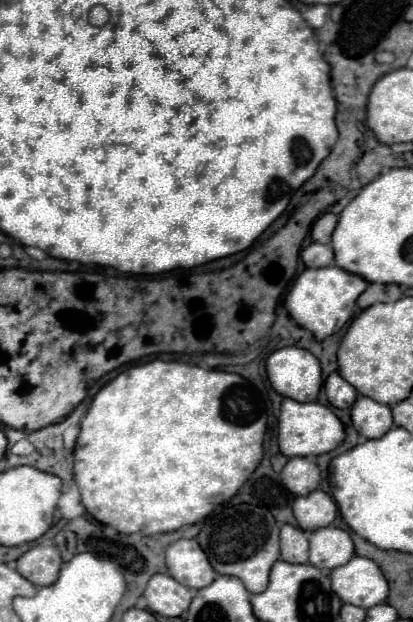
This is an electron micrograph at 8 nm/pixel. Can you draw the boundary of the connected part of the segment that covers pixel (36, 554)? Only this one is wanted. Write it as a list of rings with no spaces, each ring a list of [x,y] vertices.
[[[36,545],[16,561],[18,573],[36,587],[52,585],[52,581],[56,581],[56,573],[60,573],[60,565],[62,557],[54,545]]]

